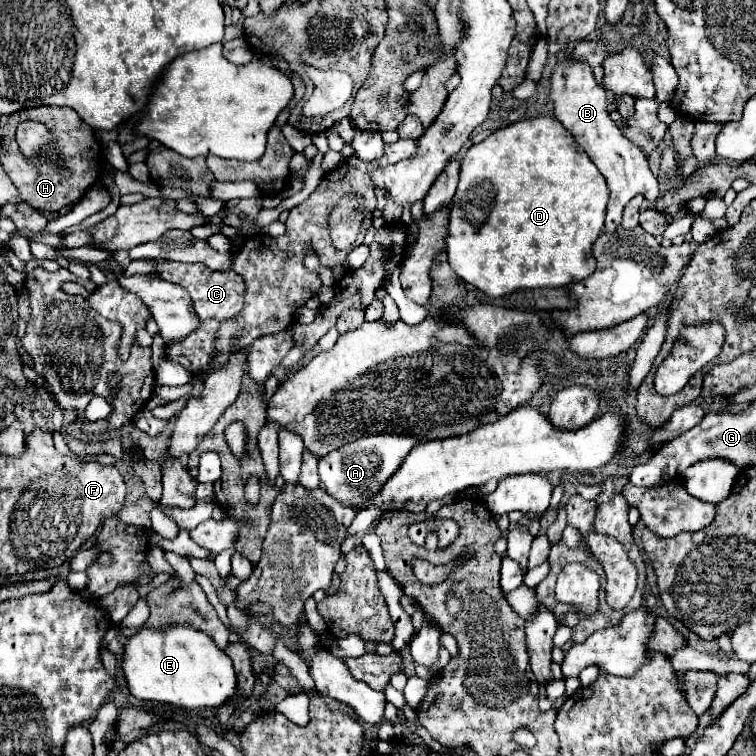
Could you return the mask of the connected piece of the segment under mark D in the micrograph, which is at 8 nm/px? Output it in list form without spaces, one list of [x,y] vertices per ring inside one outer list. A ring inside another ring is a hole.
[[[533,117],[525,121],[511,123],[507,127],[501,127],[493,131],[483,143],[473,145],[467,149],[463,161],[461,161],[461,173],[459,173],[459,185],[451,207],[451,223],[449,223],[449,235],[447,235],[447,257],[451,269],[469,285],[481,289],[483,293],[491,297],[503,297],[517,289],[535,289],[535,287],[565,287],[569,283],[581,281],[589,277],[595,271],[595,259],[591,257],[591,247],[595,239],[599,237],[603,223],[605,223],[605,207],[609,201],[609,189],[605,183],[605,177],[599,173],[599,169],[589,161],[587,153],[575,145],[575,139],[571,133],[555,119],[555,117]]]

